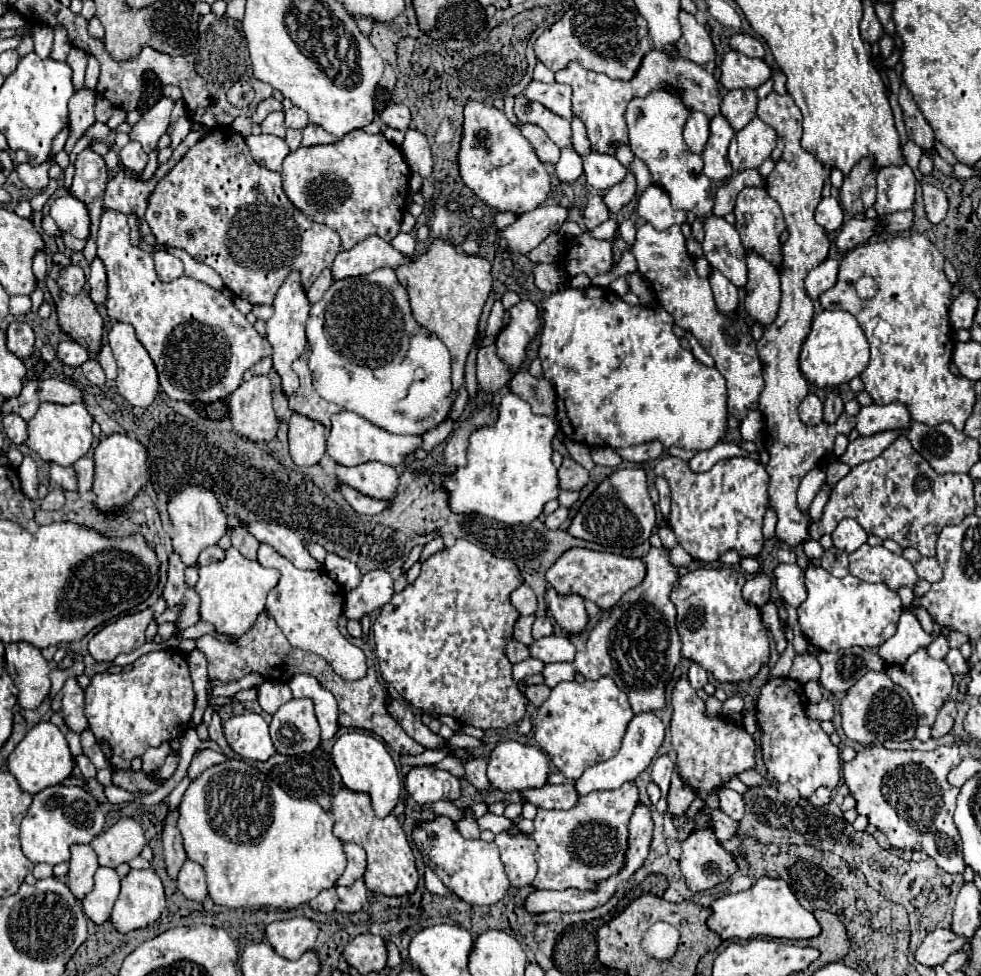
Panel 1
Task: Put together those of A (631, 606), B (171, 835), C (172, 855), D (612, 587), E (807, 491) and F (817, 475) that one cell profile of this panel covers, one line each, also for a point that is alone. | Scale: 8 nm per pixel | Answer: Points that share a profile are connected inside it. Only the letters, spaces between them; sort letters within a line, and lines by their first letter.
A
B C
D
E F

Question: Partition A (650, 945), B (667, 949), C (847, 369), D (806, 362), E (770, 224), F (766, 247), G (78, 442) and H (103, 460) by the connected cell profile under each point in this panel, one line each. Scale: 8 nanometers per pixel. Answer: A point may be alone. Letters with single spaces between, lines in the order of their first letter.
A B
C D
E F
G
H

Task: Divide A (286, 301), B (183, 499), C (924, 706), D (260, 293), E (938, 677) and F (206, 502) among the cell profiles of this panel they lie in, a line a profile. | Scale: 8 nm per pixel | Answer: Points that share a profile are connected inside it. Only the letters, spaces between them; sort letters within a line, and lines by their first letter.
A
B F
C E
D

